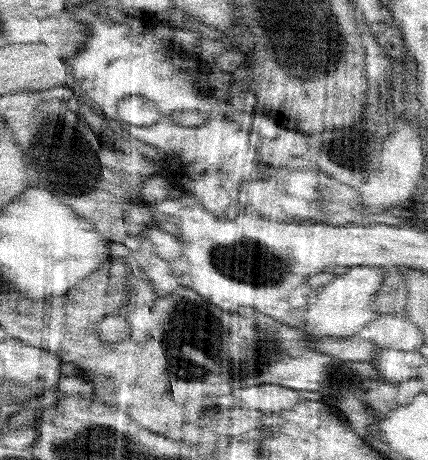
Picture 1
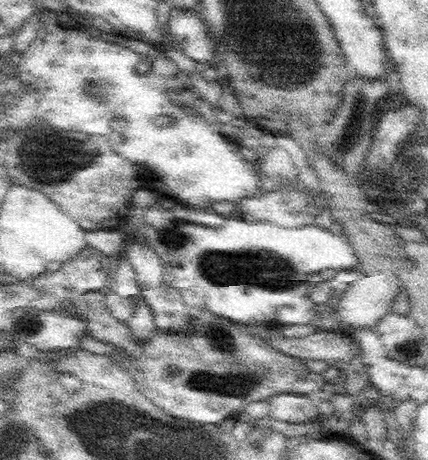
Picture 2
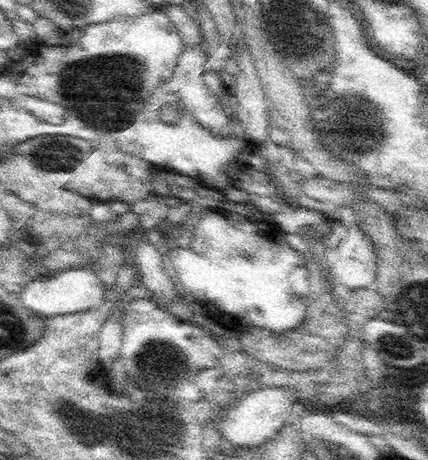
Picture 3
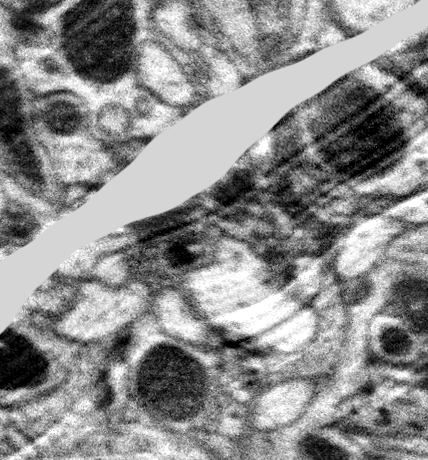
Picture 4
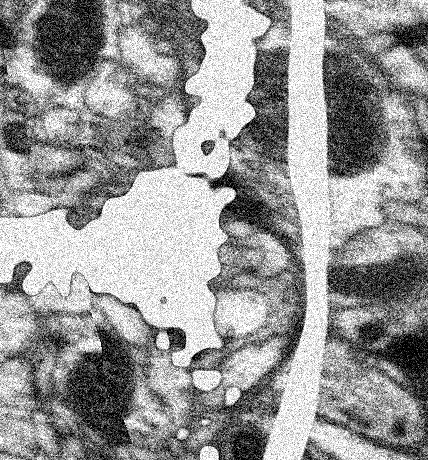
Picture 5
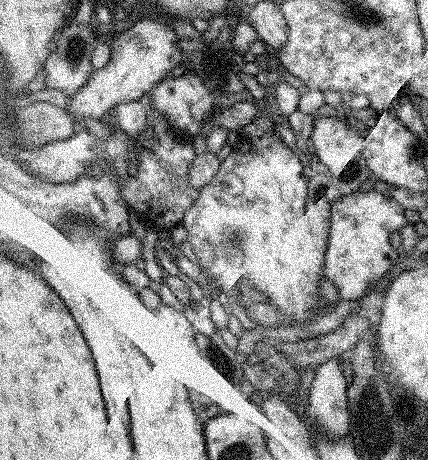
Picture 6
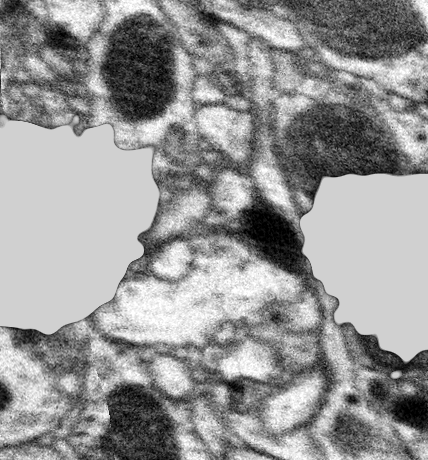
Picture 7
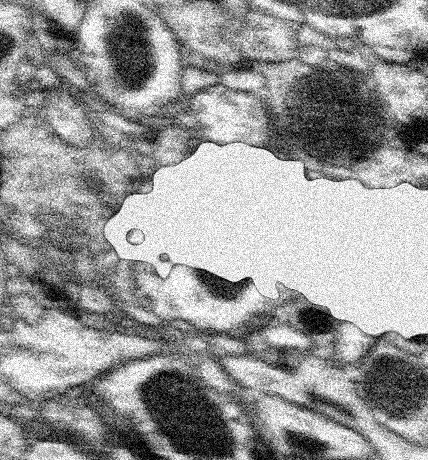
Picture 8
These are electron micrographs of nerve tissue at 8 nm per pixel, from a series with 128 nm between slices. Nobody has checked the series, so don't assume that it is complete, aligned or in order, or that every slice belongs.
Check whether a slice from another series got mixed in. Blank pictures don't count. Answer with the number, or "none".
6

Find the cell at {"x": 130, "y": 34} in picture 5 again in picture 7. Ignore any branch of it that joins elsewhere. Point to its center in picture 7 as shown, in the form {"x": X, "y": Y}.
{"x": 233, "y": 133}

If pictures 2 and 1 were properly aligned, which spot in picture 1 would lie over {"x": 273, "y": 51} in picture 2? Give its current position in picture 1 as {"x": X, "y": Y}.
{"x": 299, "y": 36}

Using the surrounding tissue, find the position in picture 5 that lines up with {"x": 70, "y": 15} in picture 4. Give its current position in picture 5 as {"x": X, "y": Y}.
{"x": 39, "y": 20}

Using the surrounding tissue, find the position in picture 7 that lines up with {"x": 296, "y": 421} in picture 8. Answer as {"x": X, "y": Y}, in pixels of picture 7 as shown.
{"x": 245, "y": 455}

